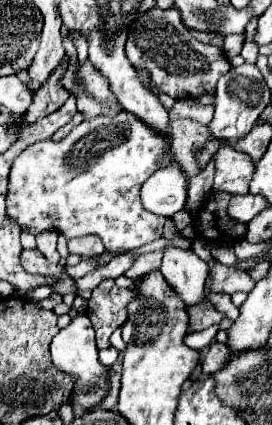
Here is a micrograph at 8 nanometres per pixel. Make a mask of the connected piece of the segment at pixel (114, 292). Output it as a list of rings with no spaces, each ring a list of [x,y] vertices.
[[[104,280],[98,288],[92,290],[92,298],[88,300],[88,318],[90,318],[90,322],[92,322],[94,330],[96,330],[96,344],[98,344],[100,350],[110,348],[108,338],[110,338],[110,334],[112,334],[118,326],[124,324],[124,320],[126,320],[126,304],[128,304],[128,300],[130,300],[132,296],[134,296],[134,294],[132,294],[130,290],[118,288],[118,286],[114,284],[114,280]]]

